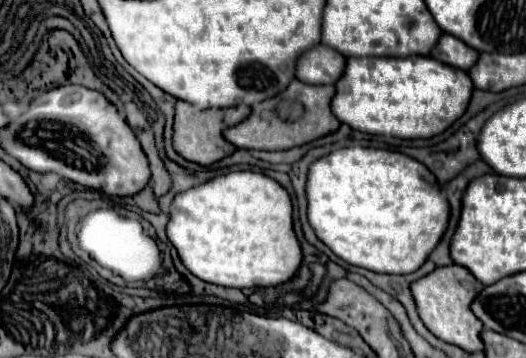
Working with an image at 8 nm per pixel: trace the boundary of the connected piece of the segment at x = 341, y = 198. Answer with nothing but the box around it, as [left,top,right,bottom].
[306,147,448,275]

